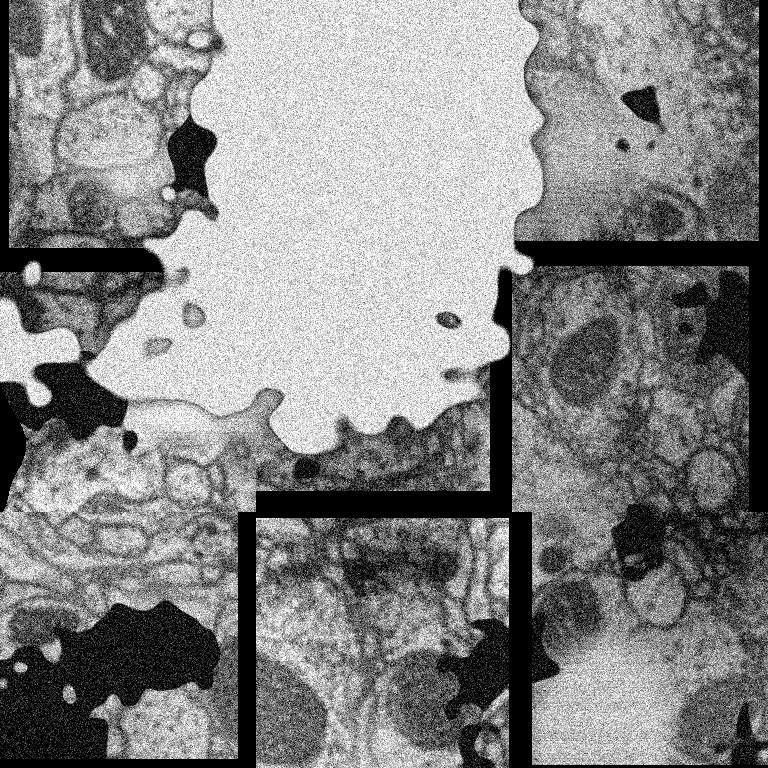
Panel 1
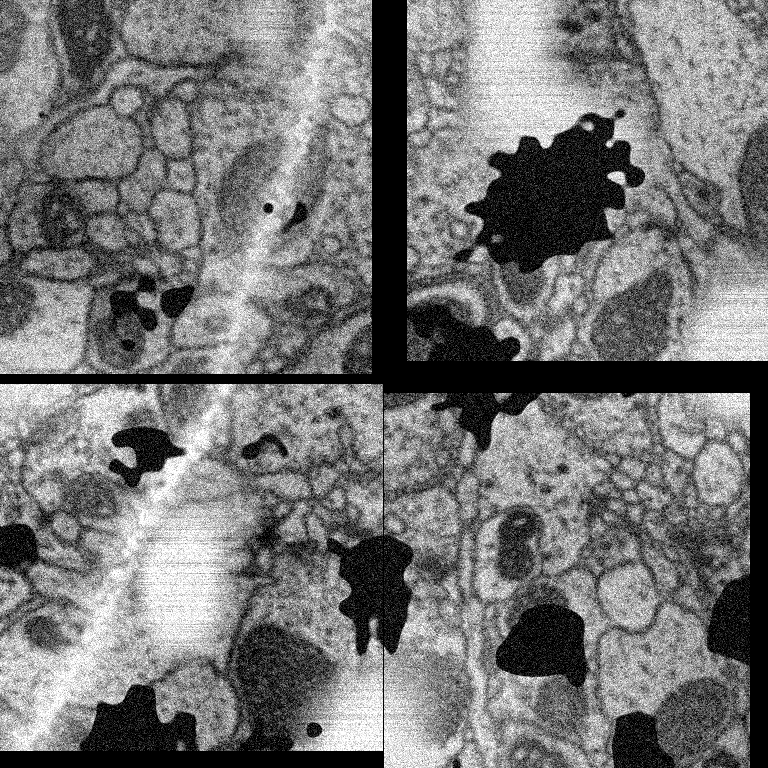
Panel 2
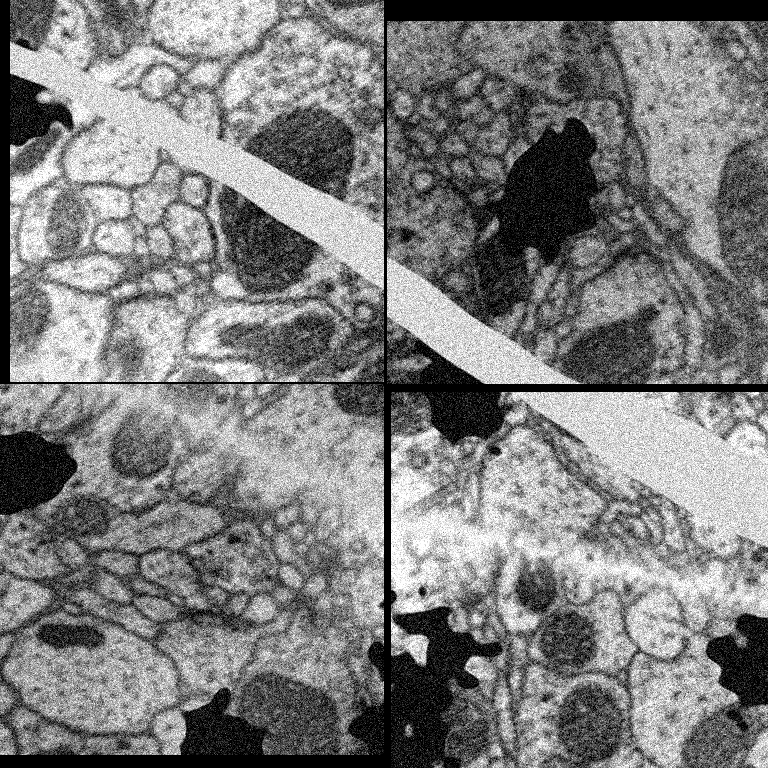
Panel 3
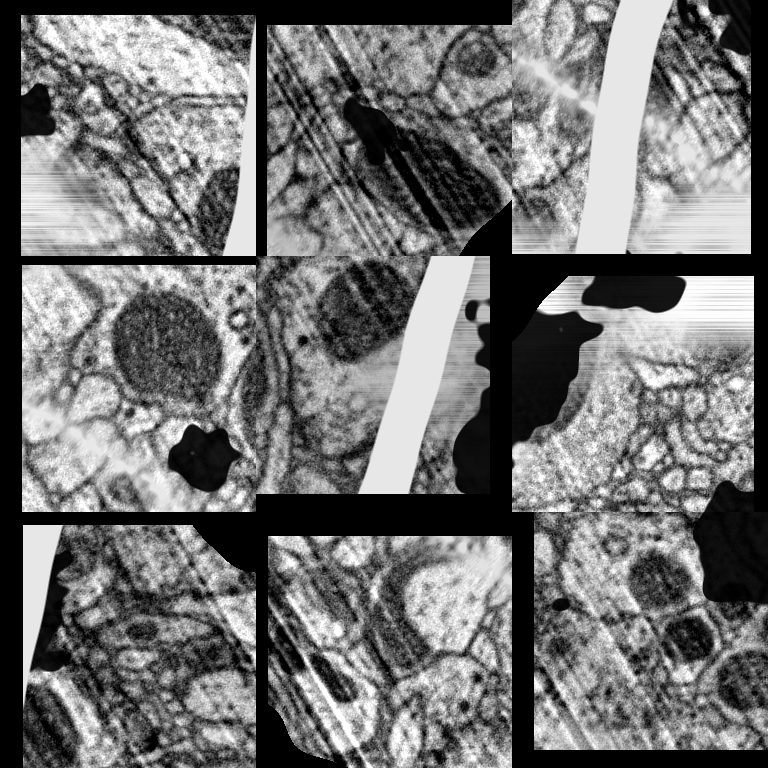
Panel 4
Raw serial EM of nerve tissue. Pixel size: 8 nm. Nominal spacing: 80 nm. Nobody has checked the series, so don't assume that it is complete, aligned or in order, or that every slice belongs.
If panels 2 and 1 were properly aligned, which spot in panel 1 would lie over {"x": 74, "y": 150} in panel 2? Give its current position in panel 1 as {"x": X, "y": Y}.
{"x": 100, "y": 138}

